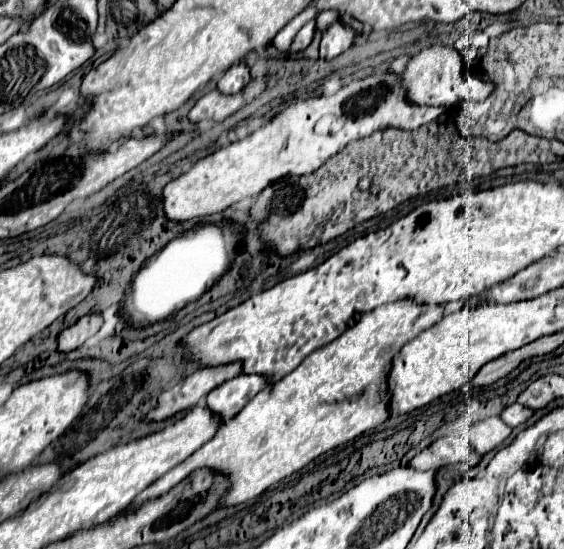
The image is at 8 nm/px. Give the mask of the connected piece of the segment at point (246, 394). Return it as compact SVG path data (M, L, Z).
M236 376L222 386L214 388L206 396L206 406L216 416L222 416L222 422L228 422L238 410L246 406L250 398L254 398L262 388L266 388L266 380L262 376Z

